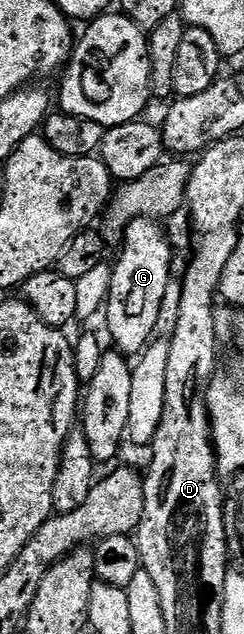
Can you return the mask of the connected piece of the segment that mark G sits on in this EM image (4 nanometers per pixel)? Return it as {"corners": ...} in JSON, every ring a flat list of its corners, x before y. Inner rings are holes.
{"corners":[[145,217,126,228,120,246,122,262,118,265,118,277,113,278,104,318,110,324,110,337,123,354,141,354,155,340,158,320,162,317,162,304,170,289,170,241,157,220]]}

